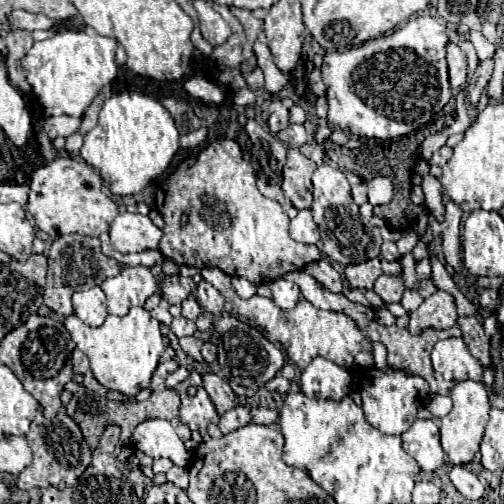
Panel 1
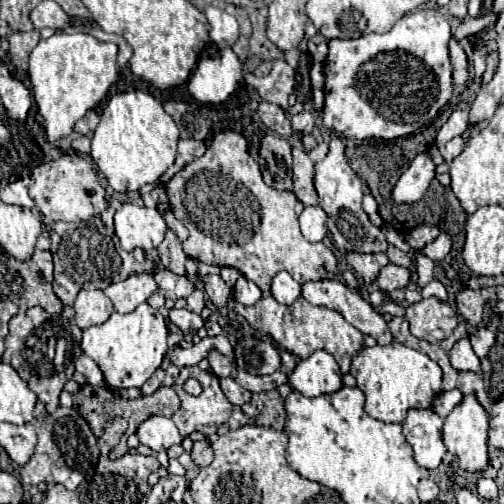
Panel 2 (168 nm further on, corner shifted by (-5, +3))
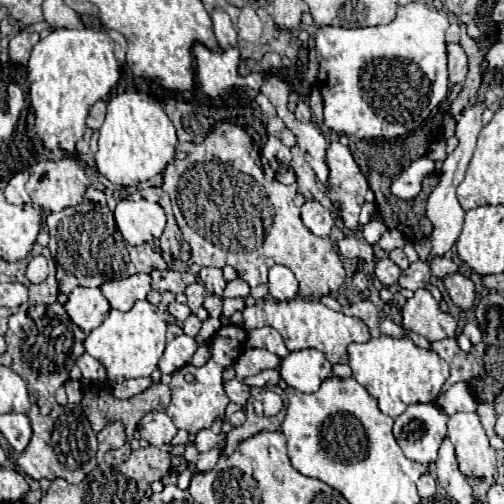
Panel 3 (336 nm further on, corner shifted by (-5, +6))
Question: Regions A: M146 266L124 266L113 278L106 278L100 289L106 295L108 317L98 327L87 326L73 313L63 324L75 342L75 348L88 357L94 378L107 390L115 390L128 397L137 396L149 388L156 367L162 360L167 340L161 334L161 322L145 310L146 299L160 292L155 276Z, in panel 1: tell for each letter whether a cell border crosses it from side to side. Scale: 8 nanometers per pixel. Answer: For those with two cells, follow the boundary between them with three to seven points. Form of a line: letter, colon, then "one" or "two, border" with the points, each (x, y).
A: two, border (143, 307), (133, 305), (123, 315), (109, 315)

